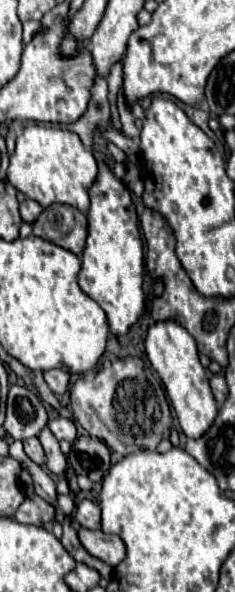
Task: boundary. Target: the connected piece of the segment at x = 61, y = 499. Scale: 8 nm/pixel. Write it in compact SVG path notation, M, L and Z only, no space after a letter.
M58 494L58 514L56 520L62 522L64 514L70 514L74 510L74 496Z

